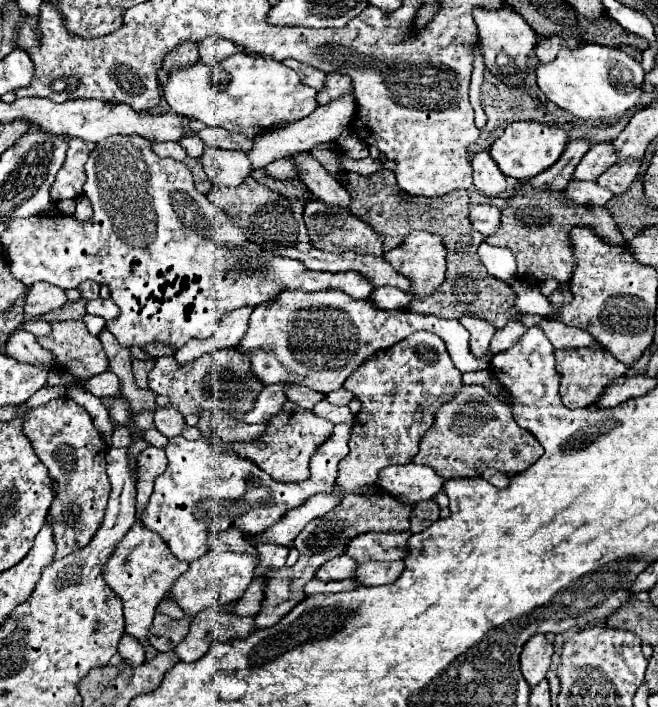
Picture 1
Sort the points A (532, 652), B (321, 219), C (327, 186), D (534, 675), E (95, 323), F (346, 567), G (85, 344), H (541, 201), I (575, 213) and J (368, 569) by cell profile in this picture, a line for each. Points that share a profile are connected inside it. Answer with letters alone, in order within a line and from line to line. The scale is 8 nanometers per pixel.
A D
B
C
E
F
G
H I
J

